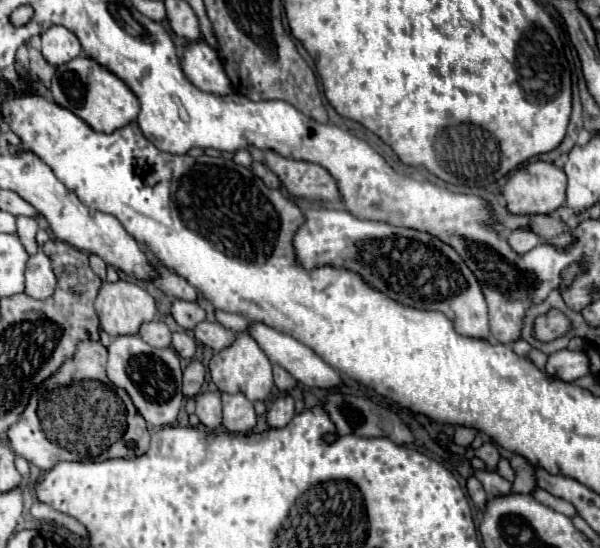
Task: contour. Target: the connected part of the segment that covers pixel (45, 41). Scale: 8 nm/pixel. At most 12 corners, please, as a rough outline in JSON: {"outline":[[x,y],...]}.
{"outline":[[64,26],[42,34],[42,56],[62,66],[80,56],[78,38]]}

